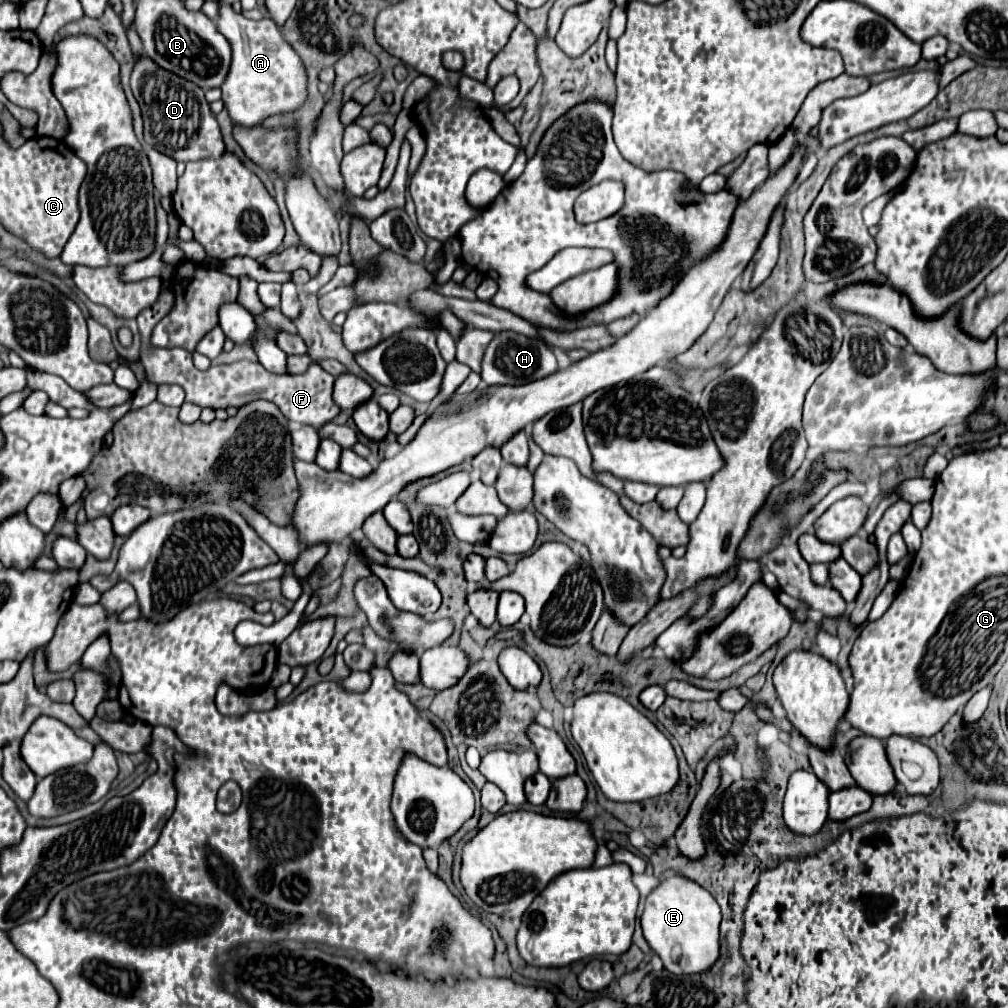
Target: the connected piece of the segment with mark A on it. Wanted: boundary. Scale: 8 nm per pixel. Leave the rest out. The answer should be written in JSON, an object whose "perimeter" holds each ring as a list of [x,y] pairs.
{"perimeter":[[[221,1],[221,15],[217,19],[219,31],[229,39],[233,49],[231,71],[223,83],[223,103],[229,111],[231,123],[251,129],[263,125],[267,117],[293,113],[307,103],[307,71],[295,49],[285,41],[281,27],[265,17],[251,21],[237,15],[229,3]]]}

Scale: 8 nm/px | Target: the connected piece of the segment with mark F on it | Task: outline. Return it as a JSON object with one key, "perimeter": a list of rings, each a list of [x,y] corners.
{"perimeter":[[[163,283],[163,291],[159,295],[159,301],[147,311],[141,311],[137,315],[137,325],[139,325],[139,335],[141,335],[141,351],[139,351],[139,361],[145,367],[147,379],[156,385],[160,384],[177,384],[185,389],[185,401],[203,401],[203,407],[223,407],[227,409],[229,405],[241,407],[243,403],[249,403],[251,399],[267,399],[273,401],[281,411],[287,415],[289,421],[299,421],[305,425],[321,427],[327,421],[331,421],[337,413],[339,407],[333,403],[331,393],[333,393],[333,383],[335,377],[329,375],[317,361],[311,363],[311,367],[303,375],[275,375],[269,373],[261,363],[253,361],[237,361],[229,365],[217,365],[209,367],[207,371],[199,371],[193,361],[191,353],[185,349],[159,349],[151,345],[151,331],[153,327],[171,311],[175,301],[171,283]]]}

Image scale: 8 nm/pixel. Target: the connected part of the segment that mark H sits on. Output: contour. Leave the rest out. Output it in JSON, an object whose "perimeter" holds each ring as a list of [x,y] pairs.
{"perimeter":[[[501,331],[495,333],[491,343],[485,349],[485,355],[481,359],[481,379],[487,385],[519,385],[519,383],[531,383],[535,379],[543,379],[557,371],[557,359],[537,337],[525,337],[515,331]]]}

